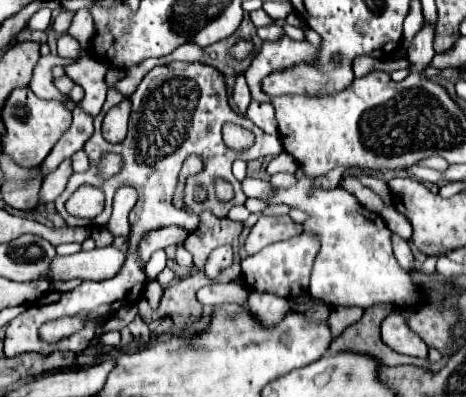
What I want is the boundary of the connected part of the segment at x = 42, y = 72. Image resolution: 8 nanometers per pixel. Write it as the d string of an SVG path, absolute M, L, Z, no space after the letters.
M40 57L38 63L36 63L36 67L34 67L34 73L32 73L32 79L30 79L28 87L30 87L38 97L42 97L42 99L58 97L60 101L66 101L66 107L68 107L68 109L72 109L74 103L72 103L68 97L64 97L62 93L56 91L56 87L52 85L52 73L50 73L50 69L52 69L54 65L68 65L70 61L72 61L72 59L62 59L62 57Z

